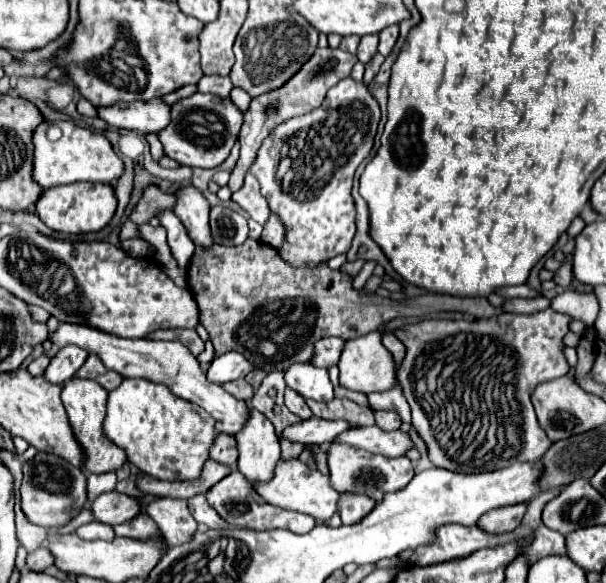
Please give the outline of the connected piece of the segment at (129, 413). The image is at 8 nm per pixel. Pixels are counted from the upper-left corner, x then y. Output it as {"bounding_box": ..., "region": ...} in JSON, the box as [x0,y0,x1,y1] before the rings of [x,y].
{"bounding_box":[103,379,215,479],"region":[[[125,379],[107,399],[107,417],[103,421],[105,435],[125,449],[127,459],[155,479],[197,479],[209,447],[215,439],[215,421],[199,405],[193,405],[169,391],[163,383],[149,379]]]}

